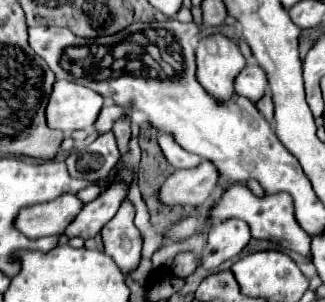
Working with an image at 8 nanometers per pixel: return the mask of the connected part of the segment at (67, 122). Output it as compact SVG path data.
M56 80L48 106L46 122L54 130L74 132L92 128L104 98L90 88L84 88L76 82Z

